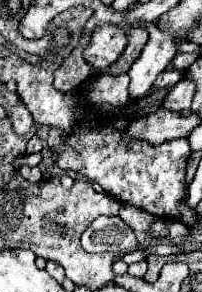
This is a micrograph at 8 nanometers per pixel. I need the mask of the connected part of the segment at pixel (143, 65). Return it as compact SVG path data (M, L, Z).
M151 28L149 42L145 44L141 56L133 62L133 66L129 70L129 78L131 78L129 98L131 98L131 102L149 94L155 78L169 66L173 56L175 56L173 44L169 44L169 40L165 40L165 36L161 36L161 32Z

